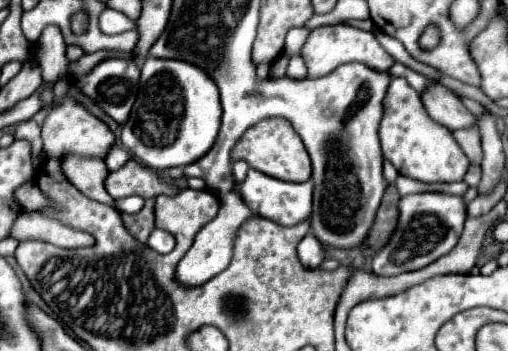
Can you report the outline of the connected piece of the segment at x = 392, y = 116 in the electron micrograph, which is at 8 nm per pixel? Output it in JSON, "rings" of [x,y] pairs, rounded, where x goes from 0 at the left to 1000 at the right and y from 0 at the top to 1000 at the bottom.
{"rings":[[[776,219],[756,282],[756,339],[748,350],[748,407],[756,453],[768,459],[780,487],[807,510],[835,521],[890,521],[909,516],[921,476],[921,447],[894,402],[886,368],[846,339],[827,265],[815,259],[795,219]]]}

